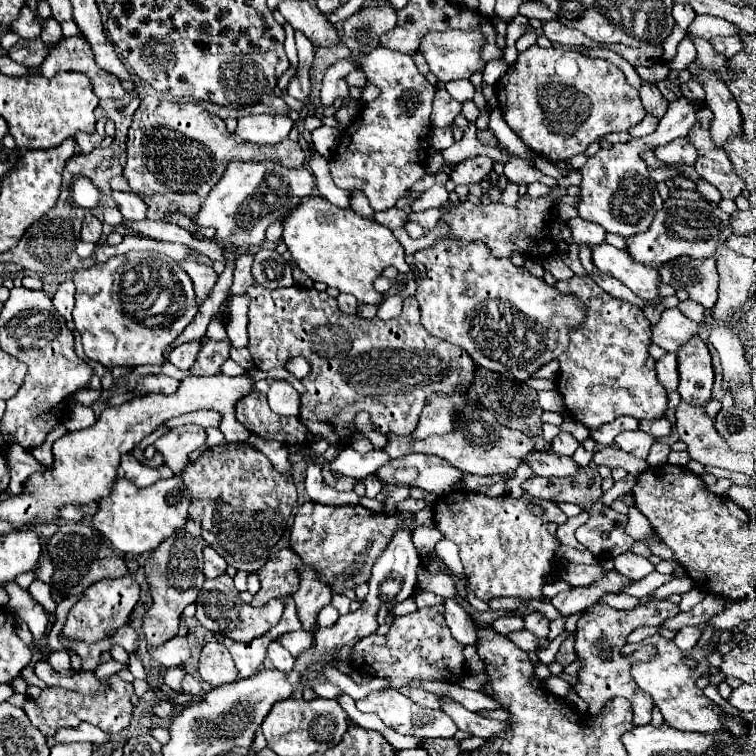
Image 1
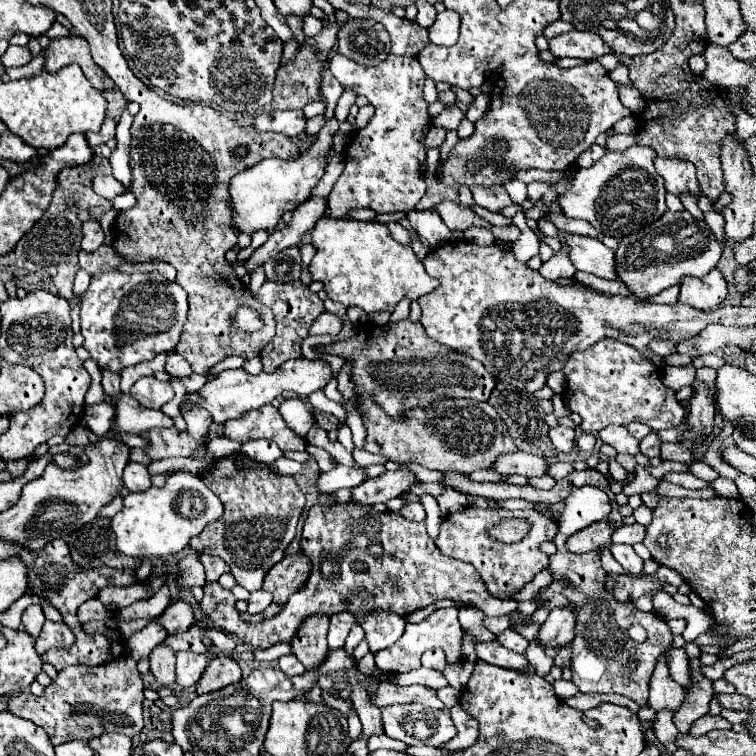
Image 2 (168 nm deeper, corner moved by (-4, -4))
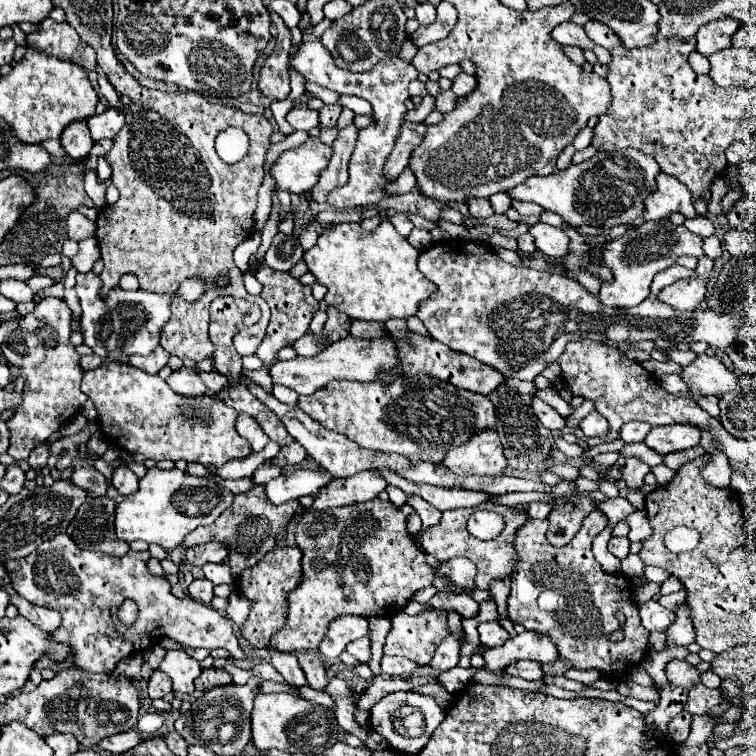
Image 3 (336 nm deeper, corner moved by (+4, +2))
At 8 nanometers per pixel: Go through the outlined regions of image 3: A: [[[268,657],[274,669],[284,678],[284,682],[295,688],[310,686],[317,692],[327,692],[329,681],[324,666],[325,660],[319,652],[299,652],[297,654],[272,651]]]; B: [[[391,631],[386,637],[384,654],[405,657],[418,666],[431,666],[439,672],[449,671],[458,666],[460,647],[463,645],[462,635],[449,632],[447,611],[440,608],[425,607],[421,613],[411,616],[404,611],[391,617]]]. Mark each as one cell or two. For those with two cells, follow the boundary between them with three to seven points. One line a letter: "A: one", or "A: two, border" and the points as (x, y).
A: two, border (296, 654), (297, 661), (308, 683)
B: two, border (449, 632), (437, 645), (428, 662), (429, 665)

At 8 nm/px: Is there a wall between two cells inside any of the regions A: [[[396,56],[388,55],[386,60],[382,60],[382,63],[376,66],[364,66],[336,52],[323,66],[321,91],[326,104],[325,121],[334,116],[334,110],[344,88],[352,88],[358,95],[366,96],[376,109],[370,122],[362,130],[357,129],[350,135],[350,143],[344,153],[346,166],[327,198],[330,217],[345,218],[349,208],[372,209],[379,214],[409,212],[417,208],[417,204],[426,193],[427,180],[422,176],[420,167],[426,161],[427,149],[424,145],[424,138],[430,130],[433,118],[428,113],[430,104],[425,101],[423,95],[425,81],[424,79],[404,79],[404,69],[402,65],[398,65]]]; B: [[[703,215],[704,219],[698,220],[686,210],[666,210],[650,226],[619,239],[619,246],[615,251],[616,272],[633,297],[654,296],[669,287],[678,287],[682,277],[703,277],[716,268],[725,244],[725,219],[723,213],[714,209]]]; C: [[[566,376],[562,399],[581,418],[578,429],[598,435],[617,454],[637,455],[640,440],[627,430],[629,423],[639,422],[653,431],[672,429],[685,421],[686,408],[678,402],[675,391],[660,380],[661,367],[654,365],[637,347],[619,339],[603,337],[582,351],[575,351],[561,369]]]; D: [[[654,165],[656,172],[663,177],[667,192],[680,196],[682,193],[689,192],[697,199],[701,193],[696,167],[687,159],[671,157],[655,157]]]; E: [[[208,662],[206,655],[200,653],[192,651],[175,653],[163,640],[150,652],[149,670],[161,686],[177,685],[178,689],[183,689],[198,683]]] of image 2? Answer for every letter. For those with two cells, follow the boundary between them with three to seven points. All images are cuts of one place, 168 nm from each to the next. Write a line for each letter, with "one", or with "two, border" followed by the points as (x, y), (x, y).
A: two, border (328, 60), (328, 70), (344, 87)
B: two, border (704, 219), (715, 238), (723, 245)
C: two, border (626, 426), (618, 424), (608, 425), (597, 434)
D: one
E: two, border (175, 653), (174, 669), (175, 684)

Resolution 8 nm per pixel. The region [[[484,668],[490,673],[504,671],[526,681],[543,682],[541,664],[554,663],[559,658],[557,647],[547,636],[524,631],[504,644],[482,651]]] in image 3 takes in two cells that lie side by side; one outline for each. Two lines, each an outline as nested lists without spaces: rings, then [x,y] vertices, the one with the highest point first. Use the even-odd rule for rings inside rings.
[[[531,631],[509,638],[500,646],[485,648],[482,654],[485,661],[483,670],[495,674],[523,660],[545,664],[554,663],[559,658],[551,639]]]
[[[523,660],[509,666],[505,669],[505,672],[509,675],[515,677],[520,677],[526,681],[533,682],[543,682],[544,681],[544,672],[541,667],[541,664],[536,663],[536,661]]]

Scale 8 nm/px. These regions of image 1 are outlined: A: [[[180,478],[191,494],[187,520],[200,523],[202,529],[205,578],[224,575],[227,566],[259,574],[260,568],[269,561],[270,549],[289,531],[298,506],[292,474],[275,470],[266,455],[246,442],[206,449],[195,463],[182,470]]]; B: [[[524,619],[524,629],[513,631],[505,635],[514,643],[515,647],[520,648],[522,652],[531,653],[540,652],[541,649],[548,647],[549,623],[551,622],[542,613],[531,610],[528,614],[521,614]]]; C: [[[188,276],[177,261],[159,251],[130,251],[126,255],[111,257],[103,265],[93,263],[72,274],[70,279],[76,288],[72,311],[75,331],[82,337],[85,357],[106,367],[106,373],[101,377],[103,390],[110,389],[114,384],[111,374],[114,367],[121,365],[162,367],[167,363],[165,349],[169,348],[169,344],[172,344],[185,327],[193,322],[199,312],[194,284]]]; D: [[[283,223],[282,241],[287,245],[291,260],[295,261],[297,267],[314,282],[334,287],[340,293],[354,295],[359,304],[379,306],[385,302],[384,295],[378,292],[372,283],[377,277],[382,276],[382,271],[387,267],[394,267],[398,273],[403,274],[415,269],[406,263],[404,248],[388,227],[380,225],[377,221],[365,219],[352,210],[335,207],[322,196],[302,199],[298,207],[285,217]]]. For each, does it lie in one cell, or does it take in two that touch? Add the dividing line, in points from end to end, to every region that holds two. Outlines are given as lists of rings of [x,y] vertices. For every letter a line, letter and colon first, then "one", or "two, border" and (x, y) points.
A: two, border (205, 546), (211, 546), (227, 565)
B: two, border (524, 628), (527, 628), (535, 635), (547, 638)
C: one
D: one

